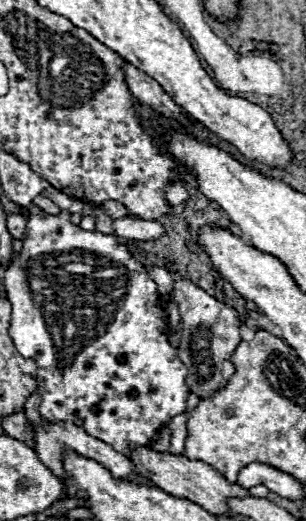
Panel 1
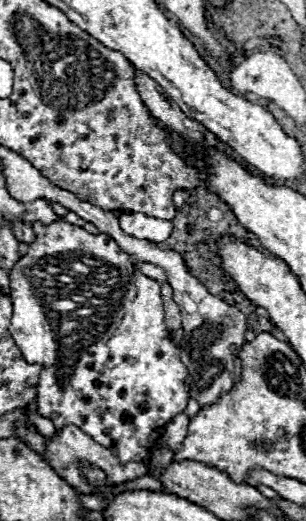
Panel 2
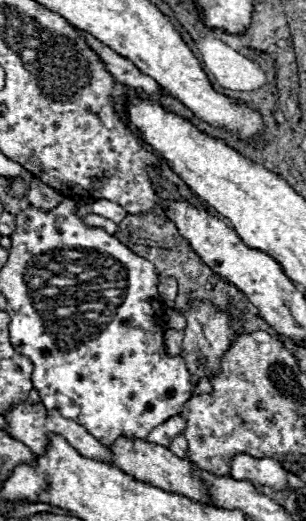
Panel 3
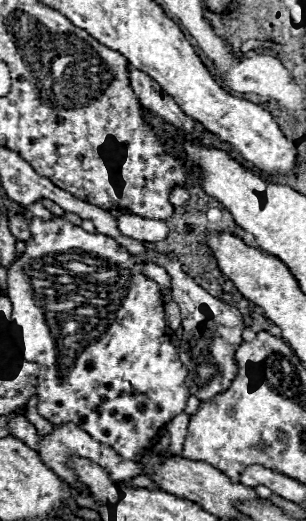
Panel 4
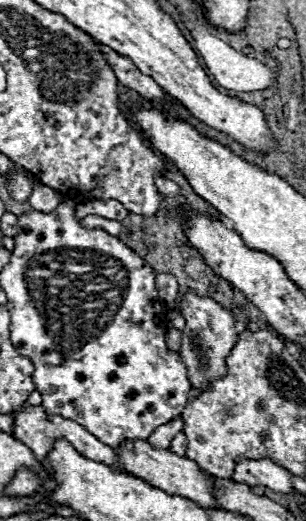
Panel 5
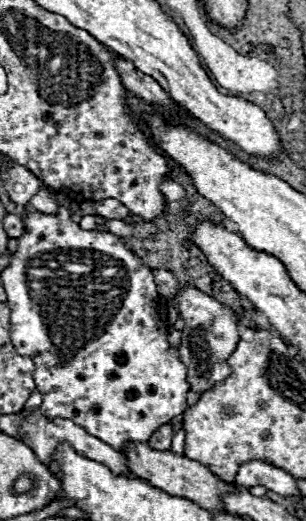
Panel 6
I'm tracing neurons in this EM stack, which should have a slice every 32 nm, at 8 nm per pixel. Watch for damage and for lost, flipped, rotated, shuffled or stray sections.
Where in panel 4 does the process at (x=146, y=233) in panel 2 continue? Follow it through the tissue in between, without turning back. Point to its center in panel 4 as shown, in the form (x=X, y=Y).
(x=132, y=226)

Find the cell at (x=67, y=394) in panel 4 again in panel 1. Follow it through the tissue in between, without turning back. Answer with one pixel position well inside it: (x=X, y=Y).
(x=100, y=339)

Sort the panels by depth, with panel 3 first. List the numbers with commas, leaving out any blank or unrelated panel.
3, 5, 6, 1, 4, 2

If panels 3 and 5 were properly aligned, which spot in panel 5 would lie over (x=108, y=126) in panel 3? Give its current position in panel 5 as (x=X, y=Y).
(x=108, y=126)

